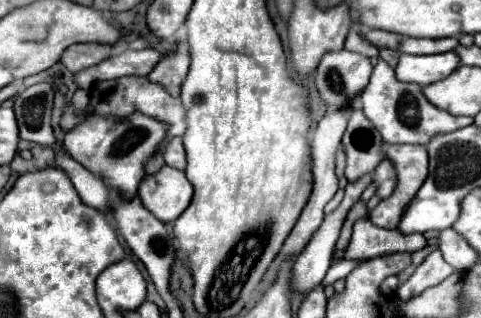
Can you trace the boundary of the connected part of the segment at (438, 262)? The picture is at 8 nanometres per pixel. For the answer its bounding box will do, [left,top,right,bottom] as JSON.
[396,250,456,300]

